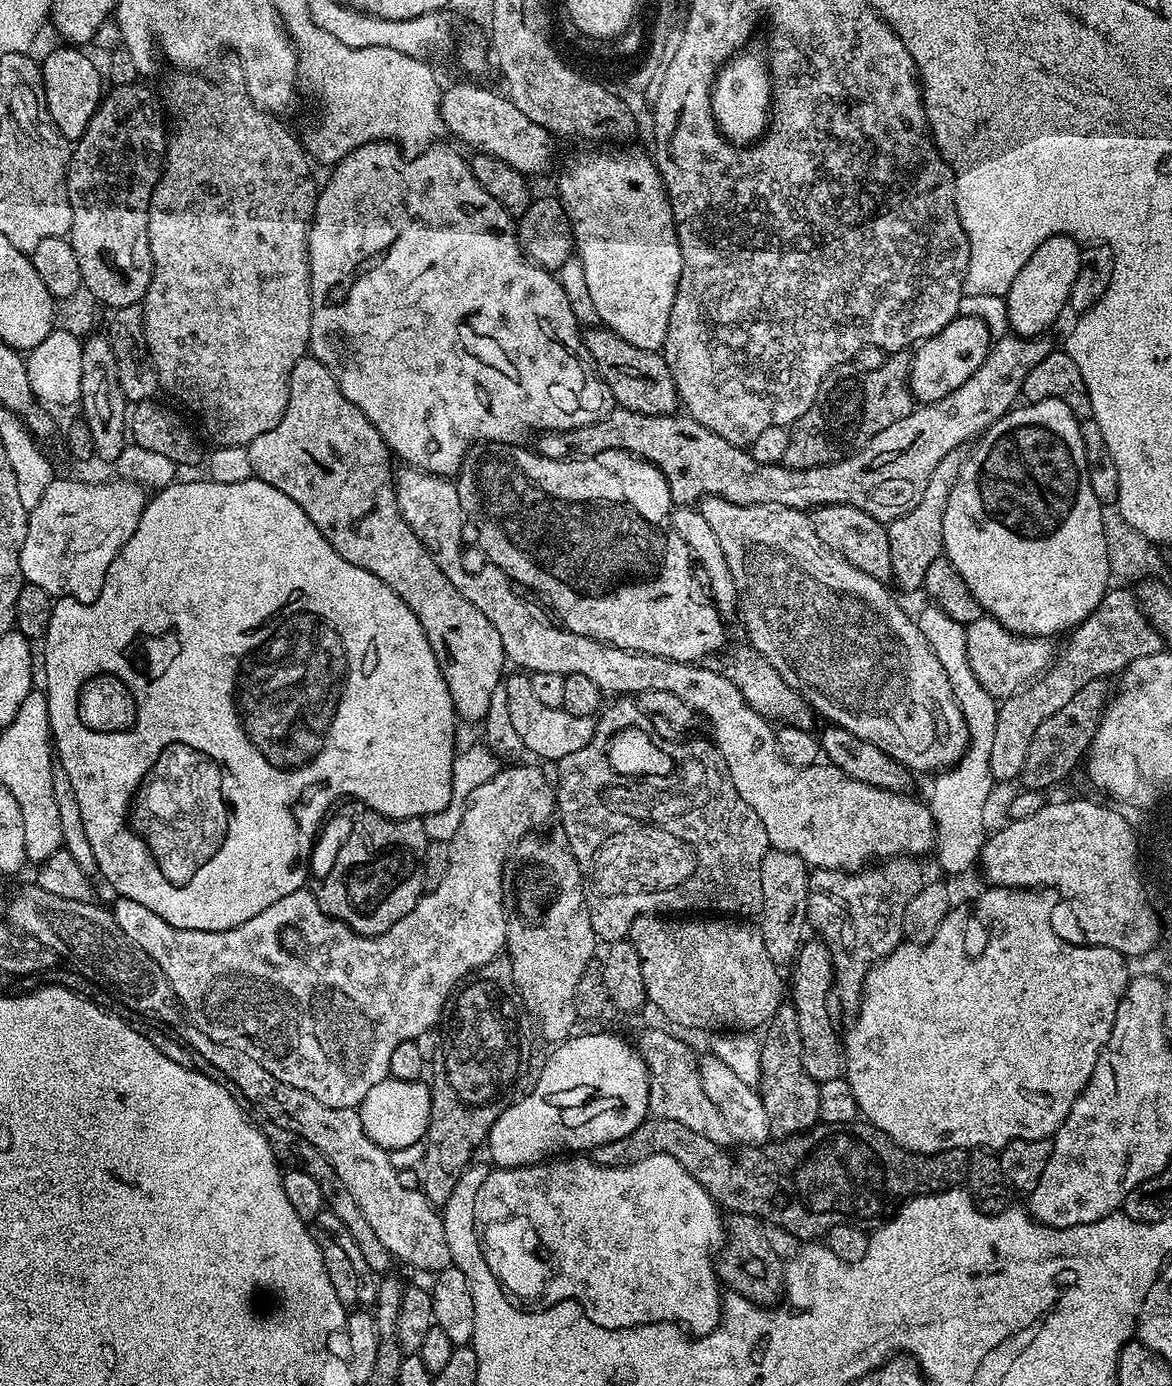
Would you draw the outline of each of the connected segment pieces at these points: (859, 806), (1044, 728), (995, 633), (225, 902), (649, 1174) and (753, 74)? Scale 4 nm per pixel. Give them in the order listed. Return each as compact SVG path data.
M411 466L401 469L401 472L399 469L395 473L394 483L402 518L424 543L434 562L443 565L446 560L444 552L456 555L449 558L448 564L446 560L450 582L456 584L456 589L462 598L466 598L466 602L474 602L474 606L486 614L490 626L494 626L494 630L498 630L498 638L502 638L505 657L520 667L517 669L528 674L549 672L564 677L583 674L585 678L591 678L601 692L613 692L621 698L646 690L666 690L682 698L686 706L699 712L706 724L712 727L711 743L720 751L730 770L734 790L738 790L754 814L762 818L769 845L798 854L798 858L807 862L809 869L858 872L869 867L877 858L920 858L923 852L933 851L936 823L927 803L920 801L919 804L904 792L891 792L852 780L827 762L817 762L809 768L790 766L790 762L778 754L773 725L747 704L738 686L723 671L700 668L704 666L699 663L687 664L661 656L627 652L613 644L574 634L559 623L551 619L548 621L544 617L543 607L535 608L520 600L521 593L513 587L502 569L485 563L484 568L471 572L460 557L464 552L466 517L455 483L447 476L435 476Z
M1105 679L1088 682L1066 702L1065 706L1056 710L1050 718L1046 718L1041 726L1038 726L1030 742L1026 762L1023 763L1020 775L1021 785L1025 789L1047 791L1081 763L1085 756L1080 750L1088 751L1097 726L1100 724L1100 715L1110 699L1110 688L1108 692L1107 684L1109 683Z
M982 614L977 620L966 625L964 633L966 658L970 658L970 670L974 670L974 678L978 678L982 690L997 698L1017 695L1054 660L1051 639L1043 636L1017 636L987 614Z
M209 478L182 480L167 484L153 495L156 496L153 500L151 497L145 503L144 513L138 522L138 530L134 530L130 542L122 546L122 550L109 566L104 576L102 590L94 602L83 604L77 600L60 598L53 603L48 631L42 637L45 684L43 687L48 698L54 752L58 757L58 764L65 768L74 788L82 814L82 823L90 840L90 847L94 850L94 858L97 859L97 873L100 876L104 875L105 882L117 892L115 894L117 897L130 902L139 902L140 905L146 906L146 910L154 910L154 914L158 914L158 918L166 918L170 926L178 926L182 930L217 932L242 926L242 922L250 922L254 914L262 914L262 910L266 910L266 906L274 906L278 898L286 898L286 894L294 894L305 887L310 876L312 845L321 827L322 818L329 815L328 807L339 796L348 796L344 798L362 803L378 814L390 817L391 820L419 820L430 814L438 814L438 810L446 810L446 806L452 801L454 758L458 751L456 745L458 717L454 710L454 702L450 698L450 690L446 686L446 678L442 678L438 658L434 658L434 650L430 650L430 642L426 642L422 622L414 618L414 610L410 610L410 606L406 606L406 602L402 602L402 598L398 598L398 594L394 594L394 590L390 590L390 586L386 586L382 578L374 578L370 570L362 570L360 566L354 566L354 562L346 562L346 558L335 555L330 542L326 542L326 538L318 530L318 526L310 522L310 518L303 516L294 498L286 498L282 490L274 490L274 486L255 478L227 484Z
M572 1154L567 1158L556 1158L527 1168L496 1168L489 1171L478 1194L471 1197L470 1207L488 1263L487 1268L513 1297L537 1300L537 1305L540 1306L551 1306L563 1300L577 1300L588 1315L588 1323L603 1328L637 1328L643 1324L679 1324L687 1328L688 1324L687 1331L693 1337L698 1337L710 1334L720 1327L722 1284L716 1275L717 1261L714 1257L726 1240L726 1220L725 1217L720 1217L721 1209L712 1195L685 1170L682 1162L674 1162L674 1158L666 1154L642 1158L642 1162L634 1162L634 1166L602 1166L594 1163L587 1155Z
M741 50L724 65L716 74L716 83L712 85L712 116L716 127L724 135L725 140L732 141L737 146L748 146L765 135L770 123L772 111L772 77L768 71L765 57L756 52Z

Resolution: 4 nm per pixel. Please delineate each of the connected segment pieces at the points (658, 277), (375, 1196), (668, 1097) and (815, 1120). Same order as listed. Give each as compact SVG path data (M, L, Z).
M616 148L613 152L584 156L569 172L561 174L558 197L572 224L574 252L582 262L582 270L586 270L586 286L600 324L626 338L630 346L638 346L638 350L660 352L682 274L682 250L678 246L672 202L655 159L640 148Z
M201 1039L199 1043L195 1045L195 1050L198 1054L202 1054L202 1058L206 1058L209 1069L217 1068L221 1072L219 1075L245 1101L248 1099L250 1103L257 1104L265 1112L263 1115L267 1119L273 1120L278 1126L282 1126L286 1130L294 1130L331 1162L342 1186L346 1186L346 1190L352 1194L363 1218L373 1228L376 1242L386 1247L396 1260L398 1258L414 1268L421 1268L422 1271L429 1272L429 1274L441 1272L452 1264L450 1246L446 1246L444 1237L444 1222L441 1213L435 1208L435 1205L426 1199L421 1189L406 1190L400 1185L397 1178L398 1170L392 1166L390 1153L379 1148L366 1134L366 1130L362 1130L360 1113L357 1109L322 1106L322 1102L318 1102L318 1098L310 1098L310 1094L306 1094L294 1086L286 1086L281 1080L274 1078L274 1074L270 1074L257 1060L253 1060L252 1053L246 1048L205 1039Z
M648 1028L640 1036L638 1051L648 1067L649 1113L658 1120L682 1122L682 1126L690 1126L694 1134L702 1134L702 1138L710 1138L715 1144L727 1145L730 1137L724 1119L702 1088L698 1056L688 1049L687 1042L664 1028Z
M790 1002L781 1004L779 1010L774 1014L774 1018L769 1020L766 1027L763 1029L762 1039L760 1040L760 1082L758 1091L762 1098L762 1106L766 1106L766 1118L770 1118L770 1130L768 1134L772 1140L784 1140L787 1136L796 1136L800 1132L809 1132L811 1128L816 1127L816 1125L820 1123L820 1115L818 1114L818 1094L820 1093L820 1085L816 1083L814 1078L810 1078L810 1074L806 1074L806 1070L802 1066L802 1033L798 1031L798 1014Z

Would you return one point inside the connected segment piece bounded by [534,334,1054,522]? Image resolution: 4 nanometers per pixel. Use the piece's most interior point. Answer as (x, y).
(885, 478)

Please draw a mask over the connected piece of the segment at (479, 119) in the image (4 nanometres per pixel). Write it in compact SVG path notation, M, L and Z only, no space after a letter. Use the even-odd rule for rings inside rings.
M452 84L449 88L447 85L440 94L440 117L444 120L445 129L449 133L453 132L462 143L469 144L472 150L498 158L514 166L514 170L524 173L525 176L535 178L539 172L546 171L552 164L552 155L556 152L555 146L552 145L554 136L537 123L530 122L507 95L500 92L499 94L491 92L488 88L479 88L476 84Z

